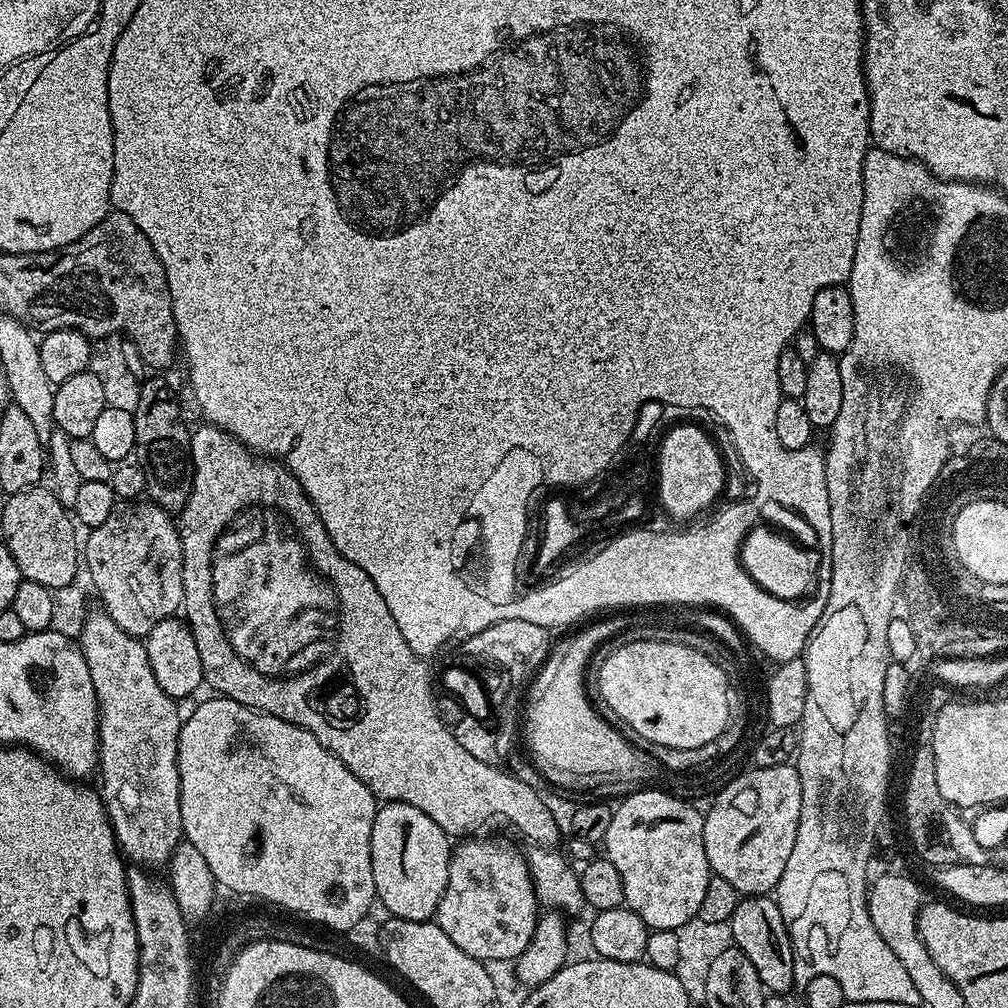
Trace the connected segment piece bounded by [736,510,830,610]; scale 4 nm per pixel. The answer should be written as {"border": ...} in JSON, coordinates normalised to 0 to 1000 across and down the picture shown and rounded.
{"border":[[[750,506],[748,516],[739,524],[739,533],[732,542],[730,558],[735,560],[742,574],[760,593],[773,598],[787,598],[792,605],[798,605],[800,599],[809,603],[812,601],[812,593],[804,587],[802,577],[804,565],[808,563],[806,556],[810,554],[823,554],[823,548],[802,548],[794,532],[776,530],[774,520],[766,518],[756,506]]]}

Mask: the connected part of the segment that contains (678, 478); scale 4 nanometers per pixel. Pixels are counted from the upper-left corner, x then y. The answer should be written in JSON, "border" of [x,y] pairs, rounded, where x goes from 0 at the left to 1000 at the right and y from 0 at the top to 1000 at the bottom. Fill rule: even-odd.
{"border":[[[679,409],[675,415],[675,425],[671,425],[671,448],[665,455],[658,457],[655,473],[657,474],[657,498],[665,498],[665,506],[671,512],[688,510],[688,506],[696,506],[704,494],[712,494],[714,490],[724,487],[723,481],[716,478],[716,462],[712,450],[712,431],[710,425],[704,425],[702,419],[692,417],[692,409]]]}

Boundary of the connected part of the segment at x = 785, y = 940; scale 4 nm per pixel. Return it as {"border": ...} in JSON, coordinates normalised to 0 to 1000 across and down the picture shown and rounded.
{"border":[[[765,888],[739,889],[728,903],[725,914],[725,936],[736,942],[738,951],[752,962],[759,985],[782,986],[787,983],[788,962],[791,960],[789,944],[786,943],[786,929],[780,923],[776,903],[772,903]]]}

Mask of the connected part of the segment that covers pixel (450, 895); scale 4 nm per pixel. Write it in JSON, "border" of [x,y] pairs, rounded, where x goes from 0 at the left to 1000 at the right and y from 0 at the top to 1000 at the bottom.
{"border":[[[464,831],[451,838],[442,883],[432,916],[462,946],[474,953],[511,953],[522,942],[534,912],[534,894],[521,846],[496,833]]]}

